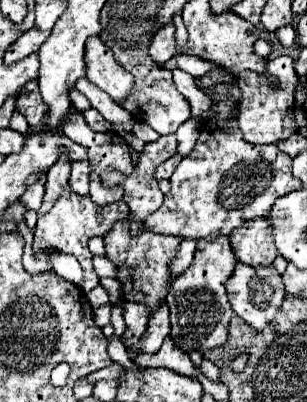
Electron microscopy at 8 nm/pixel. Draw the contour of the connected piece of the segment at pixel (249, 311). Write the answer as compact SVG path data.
M239 262L231 274L231 278L227 280L227 294L229 294L229 302L233 306L233 312L237 316L241 316L249 326L263 330L275 316L275 312L279 310L279 306L283 304L285 298L285 286L281 280L281 274L275 270L275 266L245 266L243 262Z

